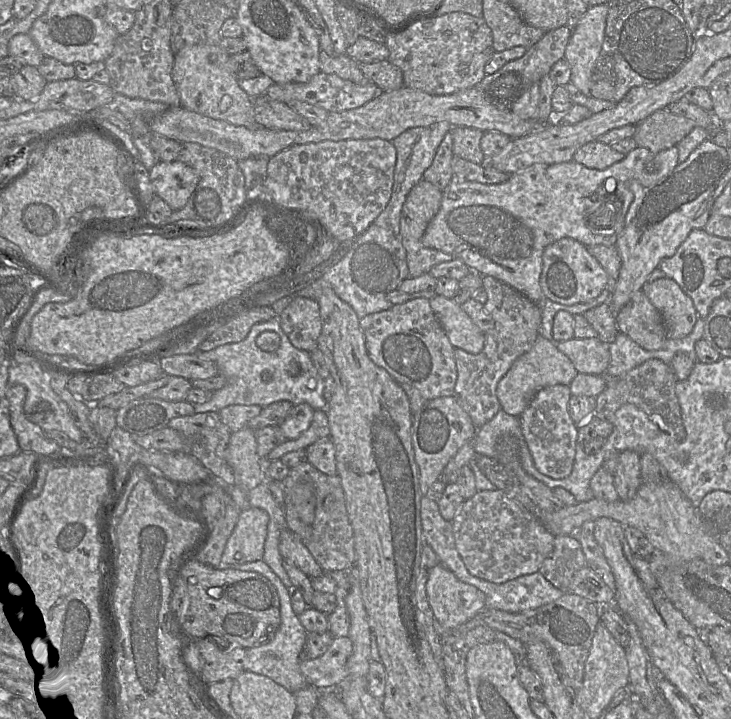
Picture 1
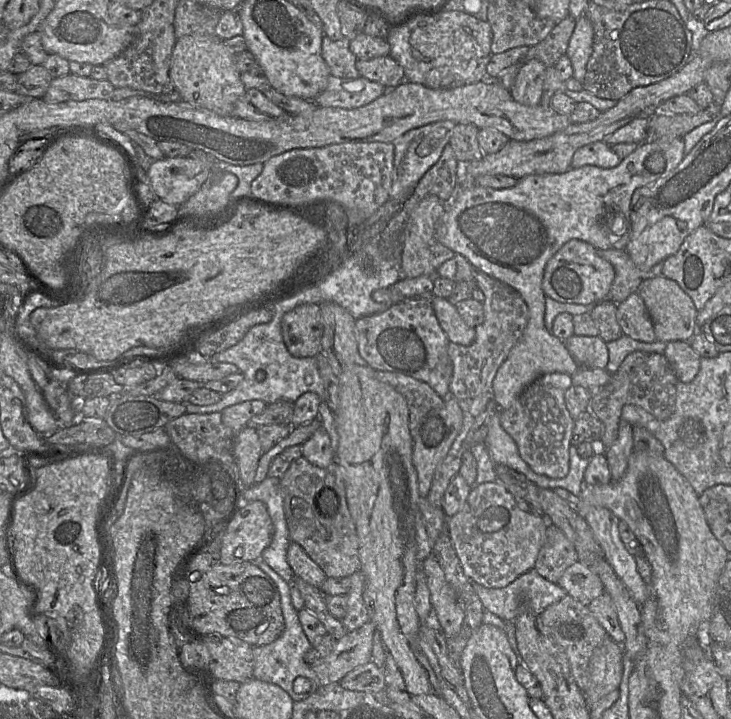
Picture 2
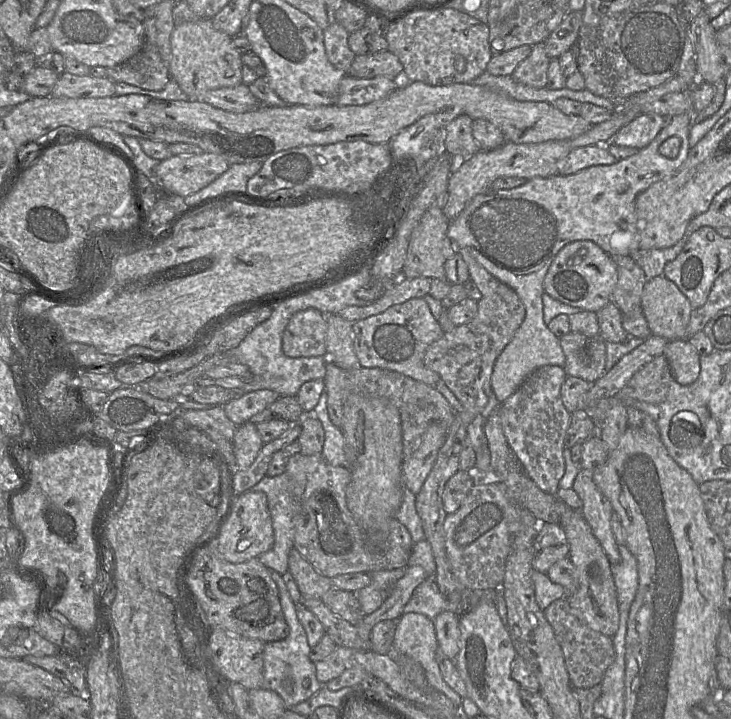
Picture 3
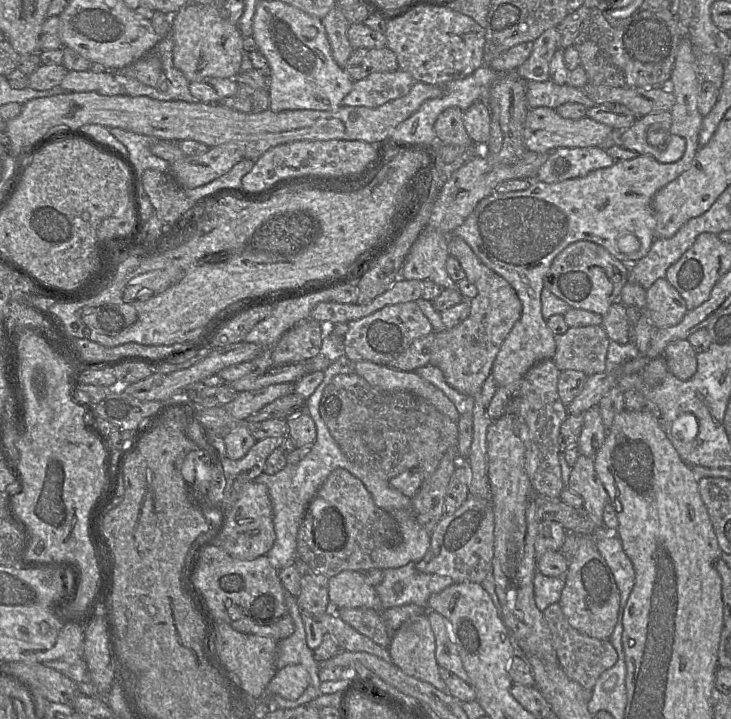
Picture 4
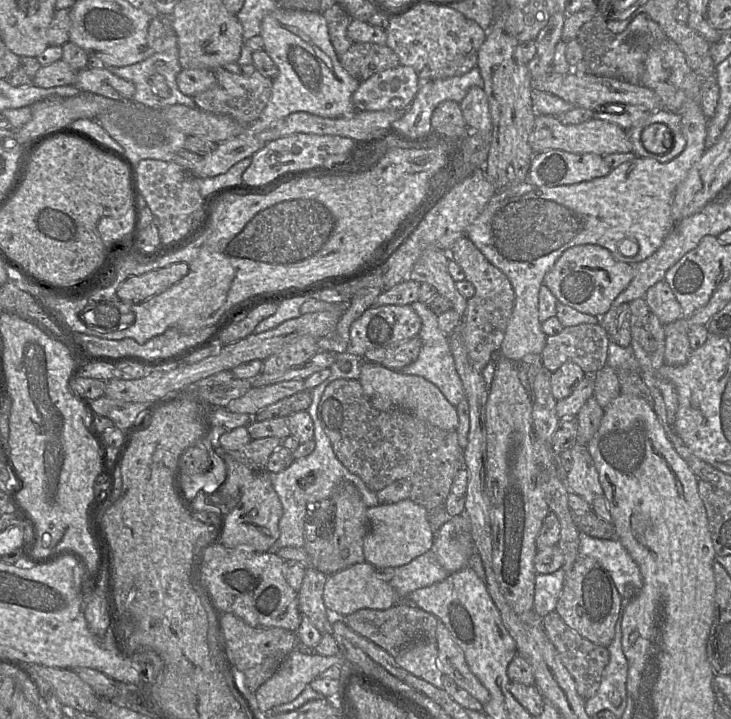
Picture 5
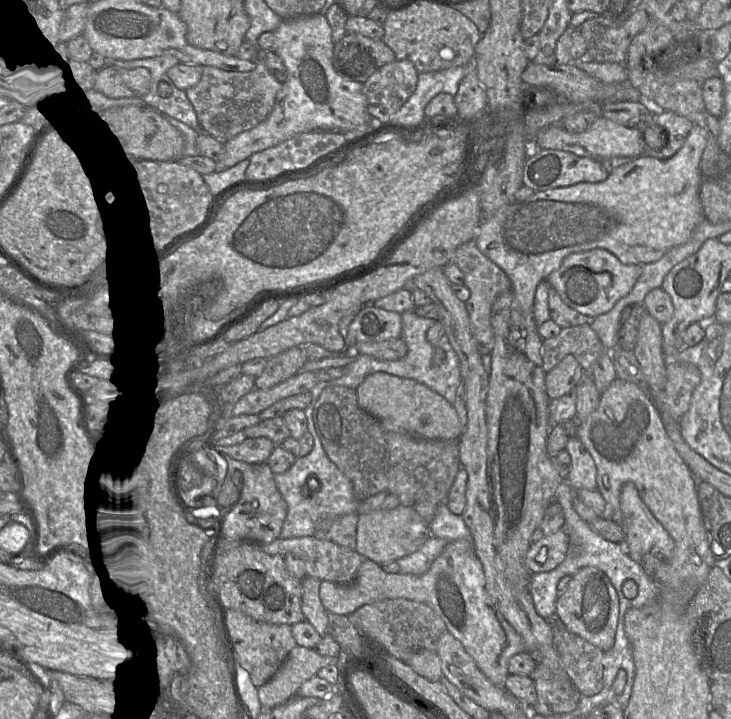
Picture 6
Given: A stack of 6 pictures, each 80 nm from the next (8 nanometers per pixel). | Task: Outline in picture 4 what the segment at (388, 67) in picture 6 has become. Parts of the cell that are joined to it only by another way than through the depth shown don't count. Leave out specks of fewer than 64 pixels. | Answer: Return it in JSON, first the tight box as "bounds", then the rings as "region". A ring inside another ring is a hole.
{"bounds":[342,71,415,108],"region":[[[406,71],[376,72],[354,81],[352,90],[345,96],[342,106],[377,108],[387,102],[406,96],[415,80]]]}

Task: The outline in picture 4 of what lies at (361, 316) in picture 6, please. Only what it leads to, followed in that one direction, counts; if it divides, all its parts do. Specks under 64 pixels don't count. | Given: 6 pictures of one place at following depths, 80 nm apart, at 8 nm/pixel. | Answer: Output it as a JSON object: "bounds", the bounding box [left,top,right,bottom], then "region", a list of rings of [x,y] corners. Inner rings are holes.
{"bounds":[343,301,433,365],"region":[[[416,301],[387,305],[370,315],[348,322],[343,340],[343,354],[354,362],[367,360],[389,365],[416,339],[433,332],[429,319]]]}

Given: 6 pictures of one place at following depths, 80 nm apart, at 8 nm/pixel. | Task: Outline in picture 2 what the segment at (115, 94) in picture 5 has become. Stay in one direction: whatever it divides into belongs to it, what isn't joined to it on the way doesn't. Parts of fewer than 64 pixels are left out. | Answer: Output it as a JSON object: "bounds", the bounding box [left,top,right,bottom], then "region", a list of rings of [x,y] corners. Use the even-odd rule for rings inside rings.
{"bounds":[43,74,115,103],"region":[[[73,74],[53,78],[43,100],[48,103],[112,98],[115,87],[106,80],[95,80]]]}

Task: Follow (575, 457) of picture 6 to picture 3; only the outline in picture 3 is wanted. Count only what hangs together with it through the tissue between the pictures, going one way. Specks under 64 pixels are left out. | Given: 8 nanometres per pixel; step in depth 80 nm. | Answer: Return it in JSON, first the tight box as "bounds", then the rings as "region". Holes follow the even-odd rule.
{"bounds":[573,468,621,564],"region":[[[581,468],[574,480],[573,490],[582,500],[581,514],[591,527],[609,562],[617,564],[621,561],[621,555],[611,528],[614,510],[611,502],[596,486],[593,473],[592,470]]]}

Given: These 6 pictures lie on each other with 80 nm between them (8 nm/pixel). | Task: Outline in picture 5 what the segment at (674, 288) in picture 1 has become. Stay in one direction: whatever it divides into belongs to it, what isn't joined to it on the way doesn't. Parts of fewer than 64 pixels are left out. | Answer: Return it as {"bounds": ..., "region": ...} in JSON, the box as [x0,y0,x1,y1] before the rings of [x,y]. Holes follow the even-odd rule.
{"bounds":[644,280,682,325],"region":[[[664,280],[652,285],[644,299],[663,325],[676,321],[682,315],[681,305]]]}

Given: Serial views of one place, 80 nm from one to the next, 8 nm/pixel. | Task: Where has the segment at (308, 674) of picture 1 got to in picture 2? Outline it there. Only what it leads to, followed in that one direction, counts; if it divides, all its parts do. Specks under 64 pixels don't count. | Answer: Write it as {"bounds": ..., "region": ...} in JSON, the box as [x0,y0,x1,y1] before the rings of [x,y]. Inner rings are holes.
{"bounds":[309,622,375,686],"region":[[[366,622],[361,627],[335,641],[331,653],[309,664],[321,686],[339,681],[356,667],[371,661],[375,624]]]}

